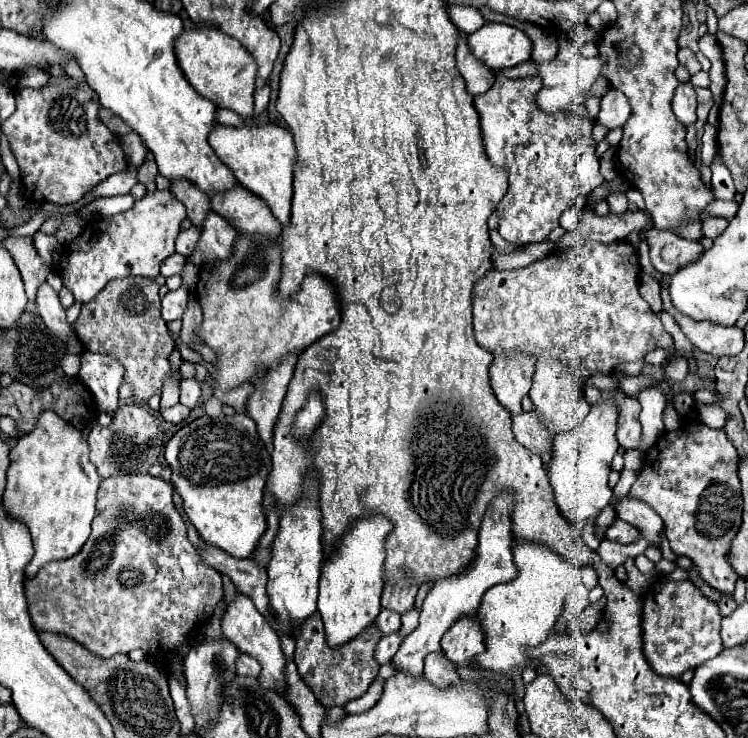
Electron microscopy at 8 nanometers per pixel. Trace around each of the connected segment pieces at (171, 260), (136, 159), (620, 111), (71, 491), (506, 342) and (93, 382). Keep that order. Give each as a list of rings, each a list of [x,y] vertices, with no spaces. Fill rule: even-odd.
[[[174,253],[168,259],[164,259],[164,263],[160,265],[160,275],[164,275],[164,277],[178,275],[182,271],[184,263],[186,263],[186,257],[182,257],[180,253]]]
[[[126,133],[120,137],[120,143],[122,143],[122,149],[124,149],[128,161],[136,167],[142,165],[144,157],[146,157],[146,147],[144,147],[142,139],[136,133]]]
[[[610,89],[602,97],[598,121],[602,125],[606,125],[608,129],[616,129],[616,127],[622,127],[626,123],[628,115],[630,115],[630,107],[628,107],[626,95],[622,95],[618,89]]]
[[[44,411],[36,427],[18,437],[10,449],[8,485],[2,495],[6,511],[26,523],[34,543],[34,559],[26,567],[26,577],[50,561],[62,561],[76,555],[90,537],[90,523],[94,519],[96,491],[100,477],[88,459],[90,447],[82,431],[58,417],[54,411]]]
[[[618,241],[618,243],[582,243],[576,245],[572,249],[566,251],[558,251],[558,255],[546,255],[544,259],[538,259],[522,269],[512,269],[512,271],[490,271],[476,287],[474,287],[474,337],[478,341],[480,347],[488,349],[492,355],[496,353],[512,353],[512,351],[520,351],[520,353],[528,353],[530,357],[534,357],[536,361],[542,357],[554,357],[558,361],[562,361],[570,373],[578,375],[578,377],[590,377],[590,375],[608,375],[614,367],[618,367],[620,363],[626,361],[640,361],[646,353],[650,353],[656,347],[664,347],[674,351],[674,343],[670,333],[666,333],[666,329],[662,327],[662,321],[656,313],[652,313],[652,309],[648,307],[648,303],[640,297],[638,293],[638,277],[640,277],[640,265],[638,265],[638,253],[634,249],[634,245],[630,245],[628,241]]]
[[[84,351],[80,367],[80,381],[88,387],[94,397],[98,411],[116,411],[118,407],[118,387],[124,379],[124,367],[114,355]]]

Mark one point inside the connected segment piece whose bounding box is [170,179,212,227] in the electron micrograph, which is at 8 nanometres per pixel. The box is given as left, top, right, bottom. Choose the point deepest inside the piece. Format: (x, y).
(197, 204)

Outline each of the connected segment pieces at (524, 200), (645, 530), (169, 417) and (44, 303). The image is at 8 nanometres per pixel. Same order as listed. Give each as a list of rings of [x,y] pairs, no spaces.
[[[498,73],[490,91],[474,97],[474,107],[480,115],[480,133],[484,151],[494,167],[504,169],[508,173],[508,191],[496,207],[498,233],[506,241],[518,247],[546,241],[548,233],[558,227],[558,217],[568,207],[582,205],[582,201],[586,203],[588,195],[604,181],[596,157],[596,143],[592,139],[594,121],[578,113],[572,113],[570,119],[570,113],[566,111],[558,111],[554,115],[544,113],[536,103],[536,95],[540,89],[542,89],[542,79],[538,75],[524,79],[508,79],[502,73]]]
[[[624,497],[616,505],[616,513],[626,523],[634,525],[652,547],[660,549],[660,535],[662,535],[664,523],[662,523],[660,515],[656,515],[656,511],[652,511],[652,507],[648,507],[646,503],[636,503],[636,499]]]
[[[178,403],[178,405],[170,407],[170,409],[162,409],[160,413],[162,413],[164,421],[168,421],[168,423],[174,423],[174,425],[178,425],[180,421],[184,421],[184,419],[188,417],[190,409],[188,409],[188,407],[184,407],[182,403]]]
[[[40,285],[38,297],[36,297],[36,307],[40,317],[44,319],[46,327],[64,343],[74,335],[72,325],[66,321],[66,309],[62,307],[62,303],[58,301],[58,293],[48,285]]]

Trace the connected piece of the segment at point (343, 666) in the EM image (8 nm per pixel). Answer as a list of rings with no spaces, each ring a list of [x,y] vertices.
[[[318,613],[308,617],[298,627],[298,633],[294,637],[296,639],[294,663],[298,665],[298,673],[300,673],[302,681],[312,689],[318,703],[322,703],[324,707],[330,707],[330,705],[334,705],[334,701],[352,701],[352,699],[356,699],[356,693],[368,691],[368,687],[372,685],[372,681],[376,679],[378,669],[380,669],[380,665],[374,659],[374,649],[376,649],[376,643],[380,641],[380,637],[382,637],[380,631],[376,631],[376,627],[370,625],[358,637],[348,641],[348,645],[332,649],[332,647],[328,647],[326,639],[324,639],[324,627],[322,627],[322,619]]]

